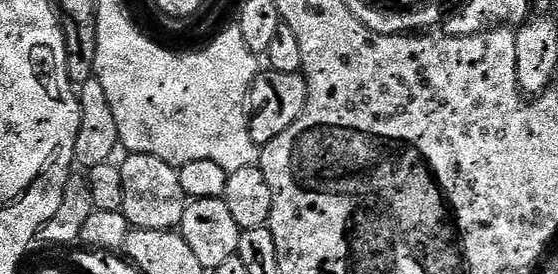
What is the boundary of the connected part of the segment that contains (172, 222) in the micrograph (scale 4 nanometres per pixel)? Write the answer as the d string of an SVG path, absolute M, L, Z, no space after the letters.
M152 155L126 156L127 160L118 164L125 194L121 205L123 216L129 220L136 231L157 229L158 231L176 230L188 205L187 194L181 189L181 177L170 163Z

